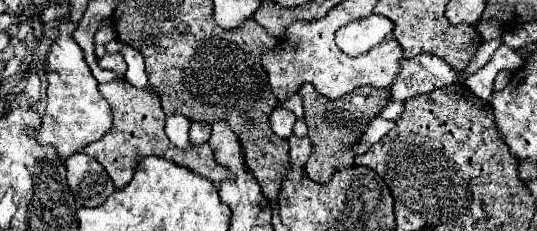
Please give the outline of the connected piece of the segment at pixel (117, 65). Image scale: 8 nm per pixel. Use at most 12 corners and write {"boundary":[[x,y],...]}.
{"boundary":[[121,53],[105,55],[101,69],[123,77],[127,63]]}

